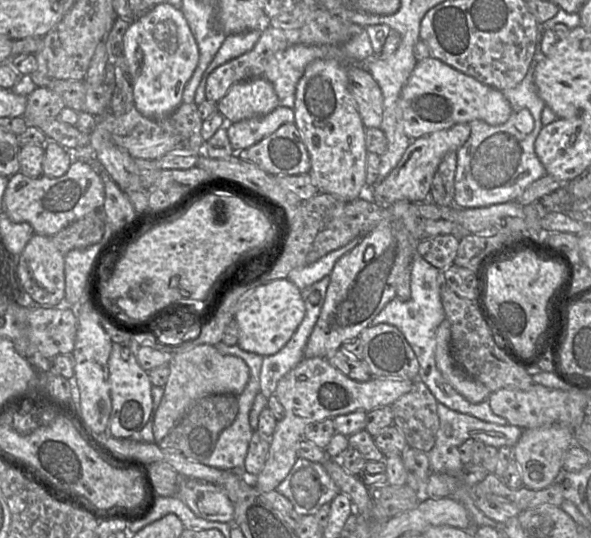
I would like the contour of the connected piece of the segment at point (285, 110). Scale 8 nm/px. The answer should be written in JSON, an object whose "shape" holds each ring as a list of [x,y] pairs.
{"shape":[[[278,106],[266,115],[227,123],[227,135],[234,153],[253,146],[280,126],[293,123],[294,119],[292,108]]]}

